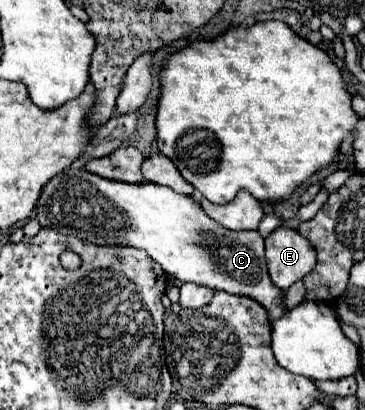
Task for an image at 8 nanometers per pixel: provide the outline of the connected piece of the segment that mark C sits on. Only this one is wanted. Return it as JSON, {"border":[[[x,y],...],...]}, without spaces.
{"border":[[[93,173],[79,175],[79,181],[73,177],[71,183],[63,175],[57,175],[41,191],[37,219],[43,227],[53,227],[59,233],[77,235],[97,245],[129,245],[143,249],[167,275],[181,283],[197,283],[229,295],[251,297],[265,307],[271,321],[283,317],[287,311],[285,291],[277,289],[269,279],[259,231],[229,231],[207,217],[197,201],[169,187],[153,183],[125,185],[105,181]]]}

